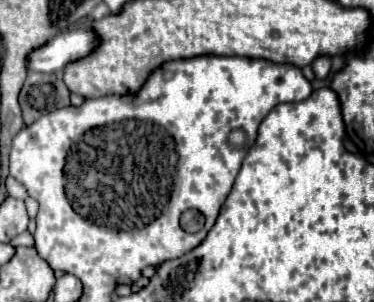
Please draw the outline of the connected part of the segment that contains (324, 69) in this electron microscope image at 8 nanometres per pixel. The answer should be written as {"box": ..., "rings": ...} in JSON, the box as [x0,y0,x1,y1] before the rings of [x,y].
{"box":[312,55,330,79],"rings":[[[326,55],[316,57],[316,61],[312,63],[312,69],[314,69],[314,73],[316,73],[318,79],[324,79],[330,73],[330,59]]]}

